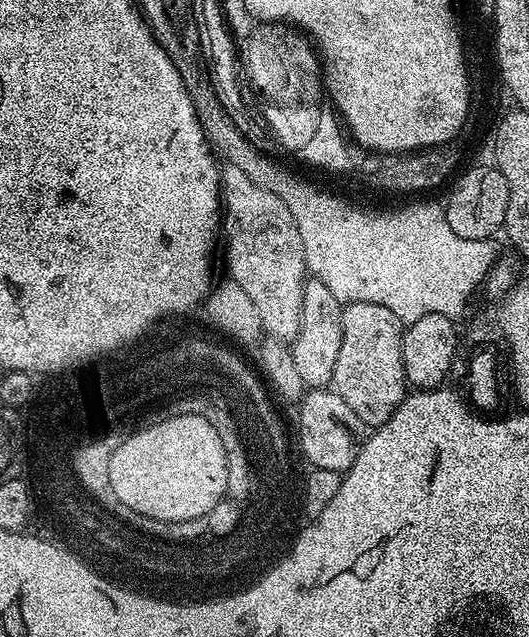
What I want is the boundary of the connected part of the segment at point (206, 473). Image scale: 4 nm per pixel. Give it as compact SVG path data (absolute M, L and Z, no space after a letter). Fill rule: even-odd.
M170 414L150 422L150 427L134 430L118 445L114 453L117 459L111 464L111 486L117 487L117 495L137 511L149 511L161 519L189 519L189 515L201 515L225 487L225 459L221 459L223 441L215 433L215 425L201 415Z

